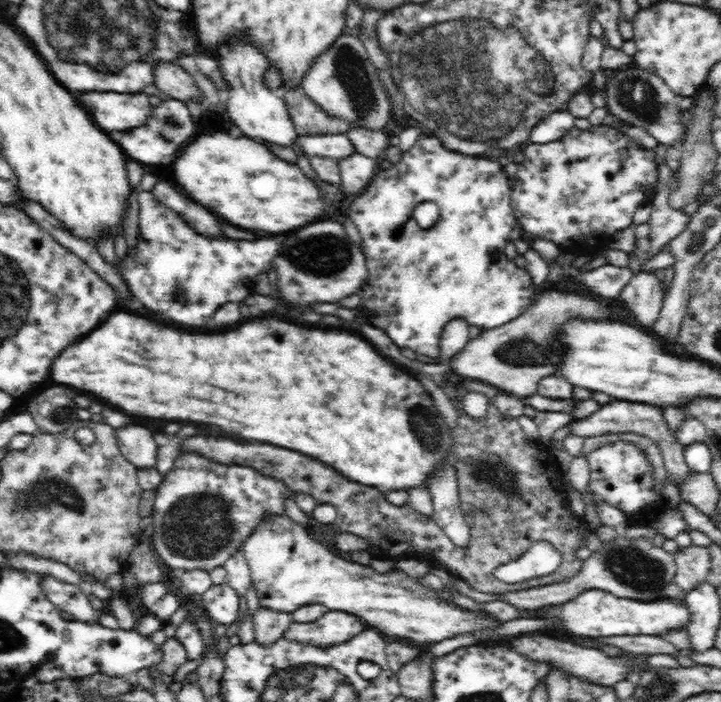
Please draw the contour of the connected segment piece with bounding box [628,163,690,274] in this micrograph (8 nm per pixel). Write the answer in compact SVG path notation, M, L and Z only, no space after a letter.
M658 164L658 185L650 204L652 213L650 216L650 241L651 248L646 254L638 254L628 259L628 267L635 274L642 271L642 265L658 254L660 250L668 245L676 236L680 236L686 228L690 217L680 210L675 210L668 204L669 184L667 180L670 176L676 175L666 164Z

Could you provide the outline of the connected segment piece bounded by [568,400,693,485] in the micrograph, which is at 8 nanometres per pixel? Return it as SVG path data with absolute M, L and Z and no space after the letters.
M614 400L609 403L601 405L601 407L594 411L594 414L587 416L586 418L577 419L570 424L570 431L568 434L580 435L582 437L590 438L592 435L598 433L605 433L608 431L617 432L634 432L634 434L640 434L647 436L648 442L655 442L662 451L662 457L664 458L664 466L667 470L670 482L680 484L682 480L686 480L693 470L688 467L683 456L683 447L674 435L674 431L671 431L668 427L662 413L664 408L656 406L636 406L630 401Z

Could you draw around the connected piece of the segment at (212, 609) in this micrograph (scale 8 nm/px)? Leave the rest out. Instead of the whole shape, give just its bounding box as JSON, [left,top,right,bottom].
[201,582,240,624]

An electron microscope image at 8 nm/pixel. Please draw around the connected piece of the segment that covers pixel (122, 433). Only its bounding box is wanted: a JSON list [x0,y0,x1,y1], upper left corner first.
[118,426,158,469]

